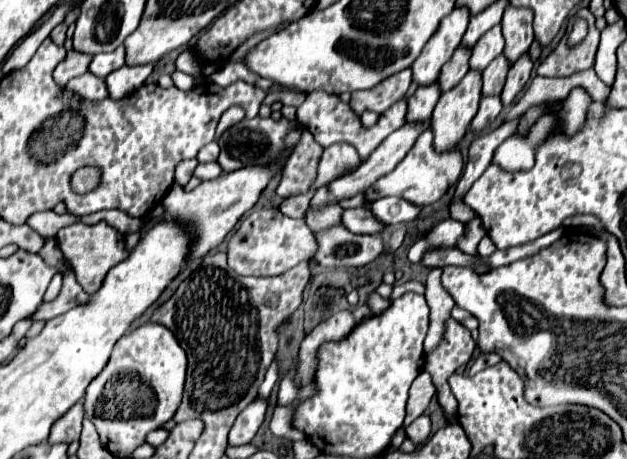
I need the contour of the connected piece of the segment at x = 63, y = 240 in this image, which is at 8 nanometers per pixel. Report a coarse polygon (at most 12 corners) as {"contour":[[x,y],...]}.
{"contour":[[106,221],[56,235],[66,263],[90,295],[128,257]]}

